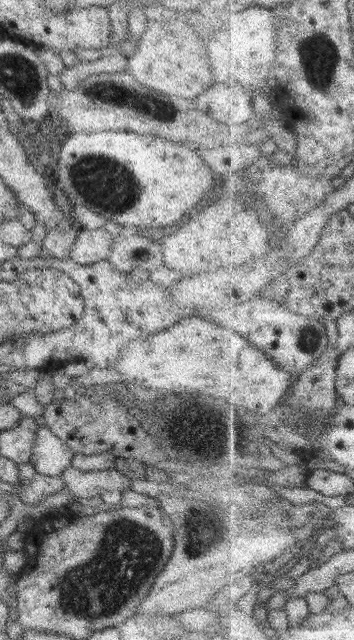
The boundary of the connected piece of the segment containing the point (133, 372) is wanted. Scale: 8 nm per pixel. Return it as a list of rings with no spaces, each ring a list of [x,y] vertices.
[[[198,315],[182,318],[172,327],[125,345],[112,368],[121,375],[121,381],[139,393],[148,388],[162,393],[174,391],[228,401],[236,399],[248,411],[264,417],[286,399],[297,378],[284,371],[275,359],[258,351],[254,344],[250,345],[237,330],[228,331],[203,317],[198,319]]]

